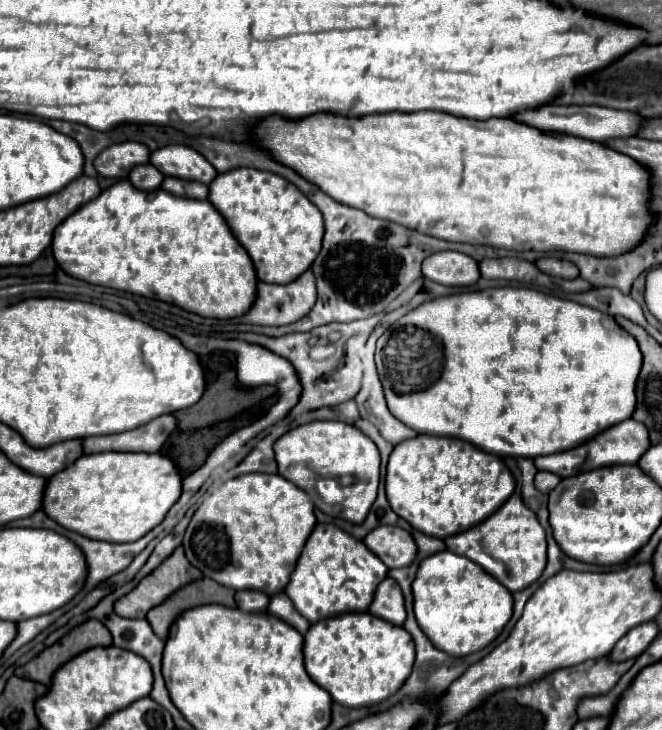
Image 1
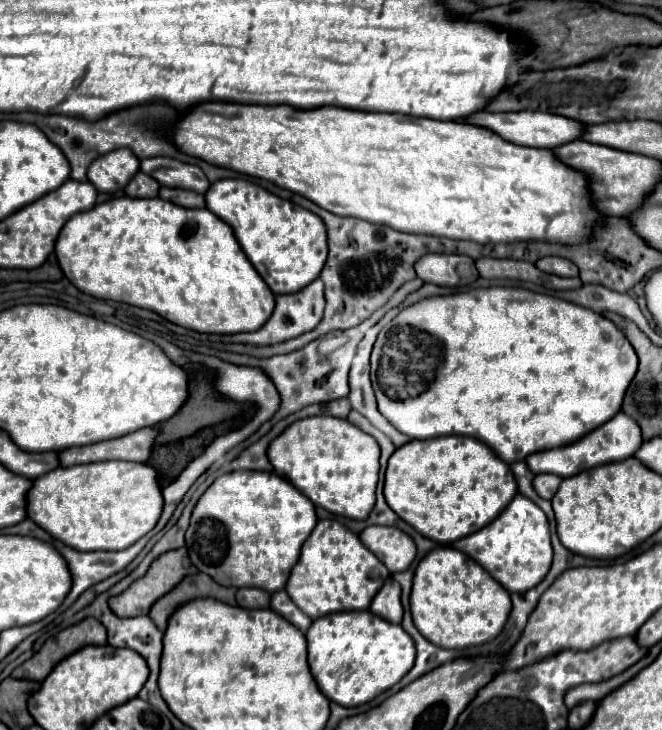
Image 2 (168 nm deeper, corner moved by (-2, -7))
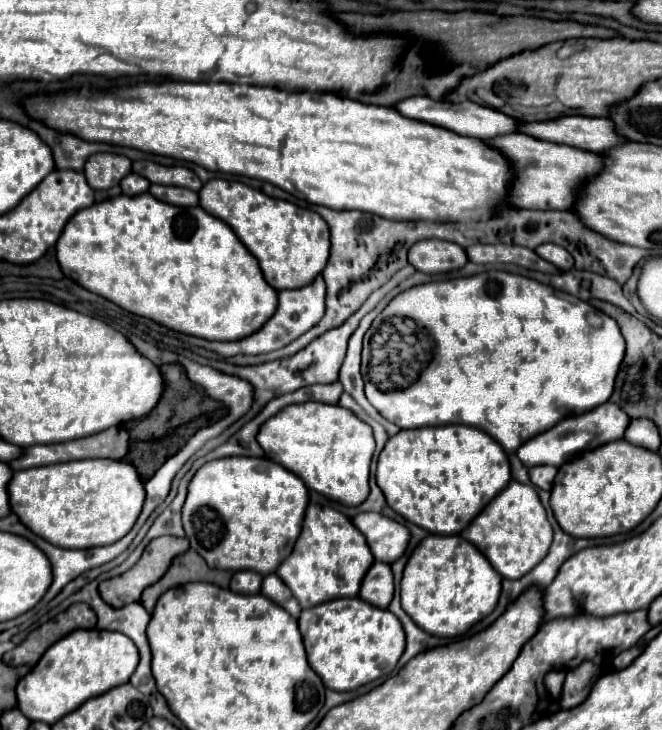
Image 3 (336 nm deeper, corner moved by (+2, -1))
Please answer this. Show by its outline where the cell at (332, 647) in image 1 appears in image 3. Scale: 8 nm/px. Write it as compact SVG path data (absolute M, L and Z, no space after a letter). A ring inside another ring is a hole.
M336 598L306 608L298 624L312 670L322 678L326 688L336 692L348 692L390 674L404 652L400 620L390 610L376 608L362 598Z

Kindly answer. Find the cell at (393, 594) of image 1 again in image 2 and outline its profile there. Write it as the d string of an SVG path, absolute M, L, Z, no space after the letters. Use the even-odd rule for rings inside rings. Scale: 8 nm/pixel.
M392 578L386 580L386 584L380 588L380 592L372 598L372 604L370 604L370 610L392 622L392 624L400 624L402 620L402 602L400 602L400 584Z

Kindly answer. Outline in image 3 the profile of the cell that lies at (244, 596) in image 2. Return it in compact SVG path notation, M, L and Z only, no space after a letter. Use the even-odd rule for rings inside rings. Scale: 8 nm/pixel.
M252 570L234 572L232 582L230 582L230 590L242 592L242 594L258 594L260 586L262 586L262 576L252 572Z

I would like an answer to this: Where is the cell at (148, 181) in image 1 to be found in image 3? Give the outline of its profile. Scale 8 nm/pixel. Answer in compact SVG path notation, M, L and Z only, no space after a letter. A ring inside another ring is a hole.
M134 172L128 174L128 178L124 178L124 180L120 182L120 188L122 188L122 192L124 192L126 196L144 194L144 192L148 192L148 186L150 186L150 182L148 182L146 178L134 174Z

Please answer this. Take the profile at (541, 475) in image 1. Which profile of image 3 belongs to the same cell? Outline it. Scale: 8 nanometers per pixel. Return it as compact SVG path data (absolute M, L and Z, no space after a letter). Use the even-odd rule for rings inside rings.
M532 466L530 468L530 480L534 486L542 488L542 490L550 490L552 488L552 480L556 476L556 466Z

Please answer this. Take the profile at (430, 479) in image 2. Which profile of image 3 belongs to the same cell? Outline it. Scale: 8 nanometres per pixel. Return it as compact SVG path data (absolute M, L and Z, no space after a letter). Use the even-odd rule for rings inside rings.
M462 424L400 430L400 434L386 442L376 470L376 484L386 496L388 506L430 534L460 534L510 480L510 462L504 448L486 432Z

